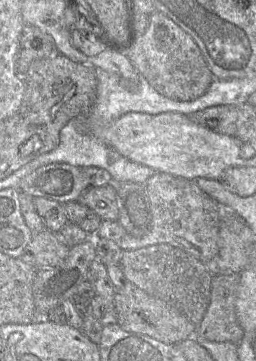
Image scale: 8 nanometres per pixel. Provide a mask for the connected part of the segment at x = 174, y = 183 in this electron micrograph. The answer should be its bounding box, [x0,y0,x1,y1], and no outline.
[95,172,220,263]

